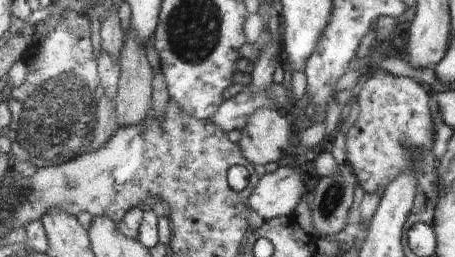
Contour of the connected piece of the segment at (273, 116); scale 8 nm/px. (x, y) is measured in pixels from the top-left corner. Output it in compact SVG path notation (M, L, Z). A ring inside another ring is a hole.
M263 106L263 108L255 110L249 116L249 122L245 124L245 128L239 130L241 139L237 144L241 148L242 156L253 165L279 163L281 158L285 158L289 154L289 148L291 148L291 123L292 121L288 116L275 108Z

